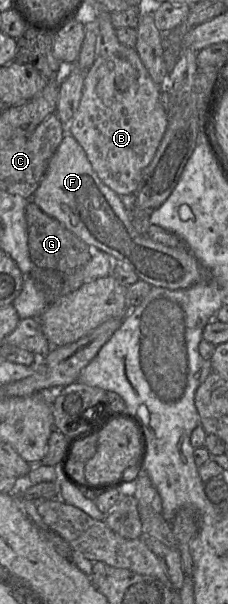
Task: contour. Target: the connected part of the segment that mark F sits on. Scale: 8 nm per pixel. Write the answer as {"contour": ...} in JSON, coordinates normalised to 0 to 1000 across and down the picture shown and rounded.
{"contour":[[[303,220],[224,260],[171,310],[127,333],[395,409],[421,409],[522,434],[566,437],[610,464],[662,474],[807,478],[921,460],[917,450],[820,411],[684,401],[592,377],[579,353],[548,343],[526,323],[443,300],[368,247]]]}

